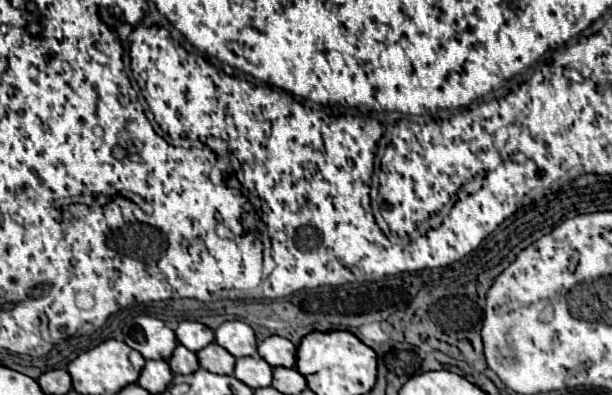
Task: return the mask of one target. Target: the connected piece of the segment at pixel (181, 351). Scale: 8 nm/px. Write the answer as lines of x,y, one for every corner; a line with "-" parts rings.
182,344
176,346
176,350
174,350
168,364
170,364
174,374
192,374
192,372
196,372
200,368
196,354
190,352
188,348
184,348

